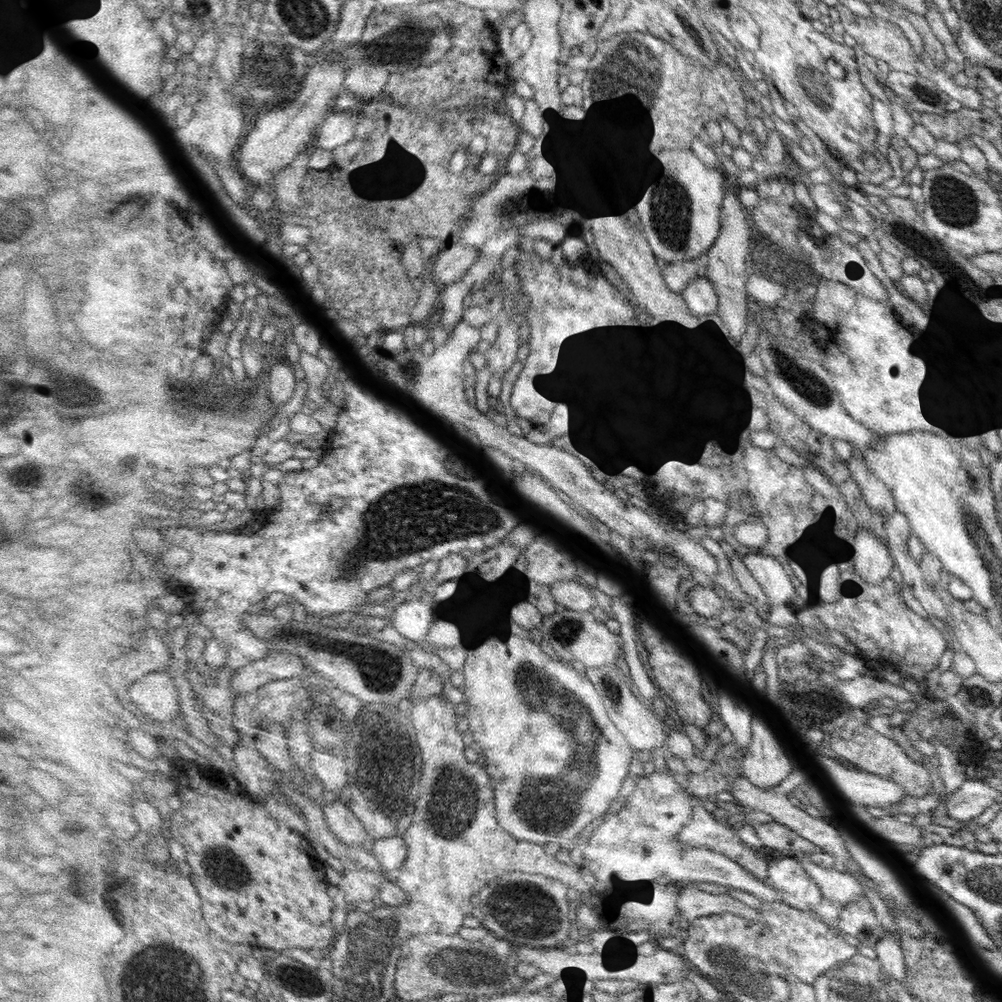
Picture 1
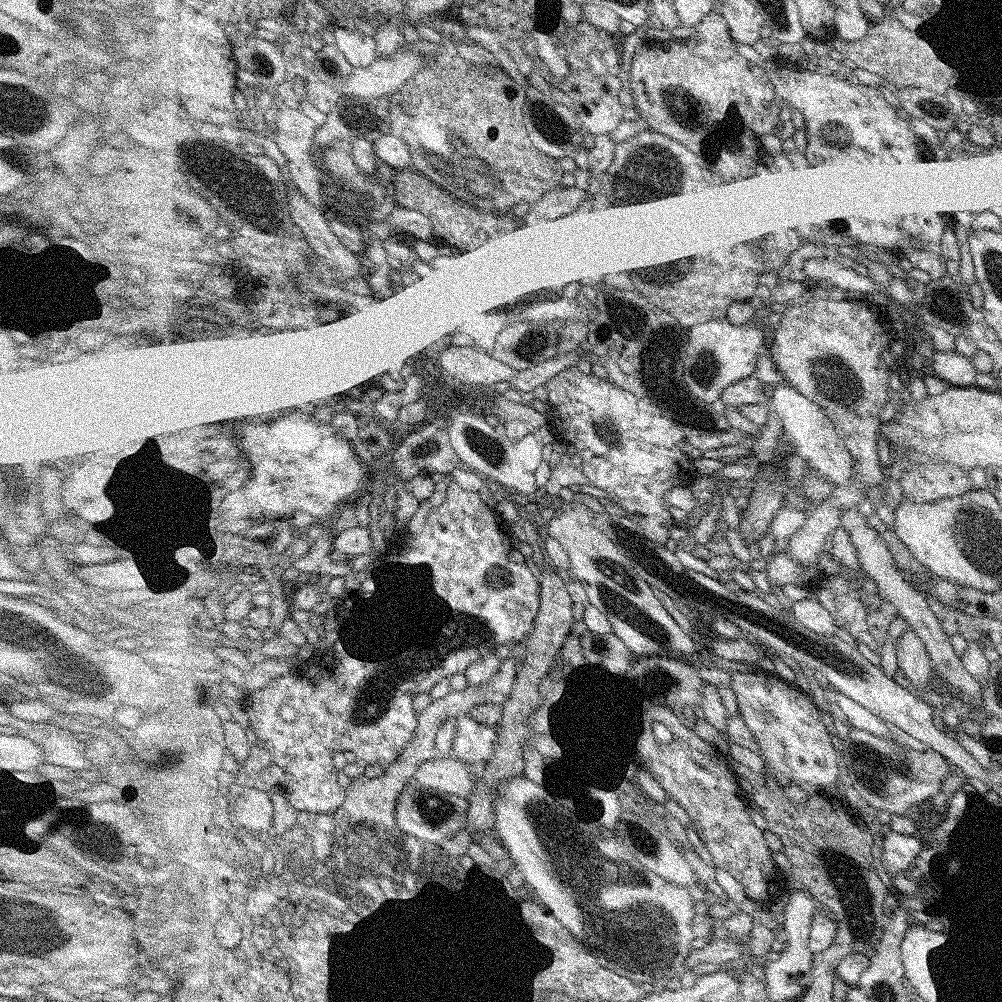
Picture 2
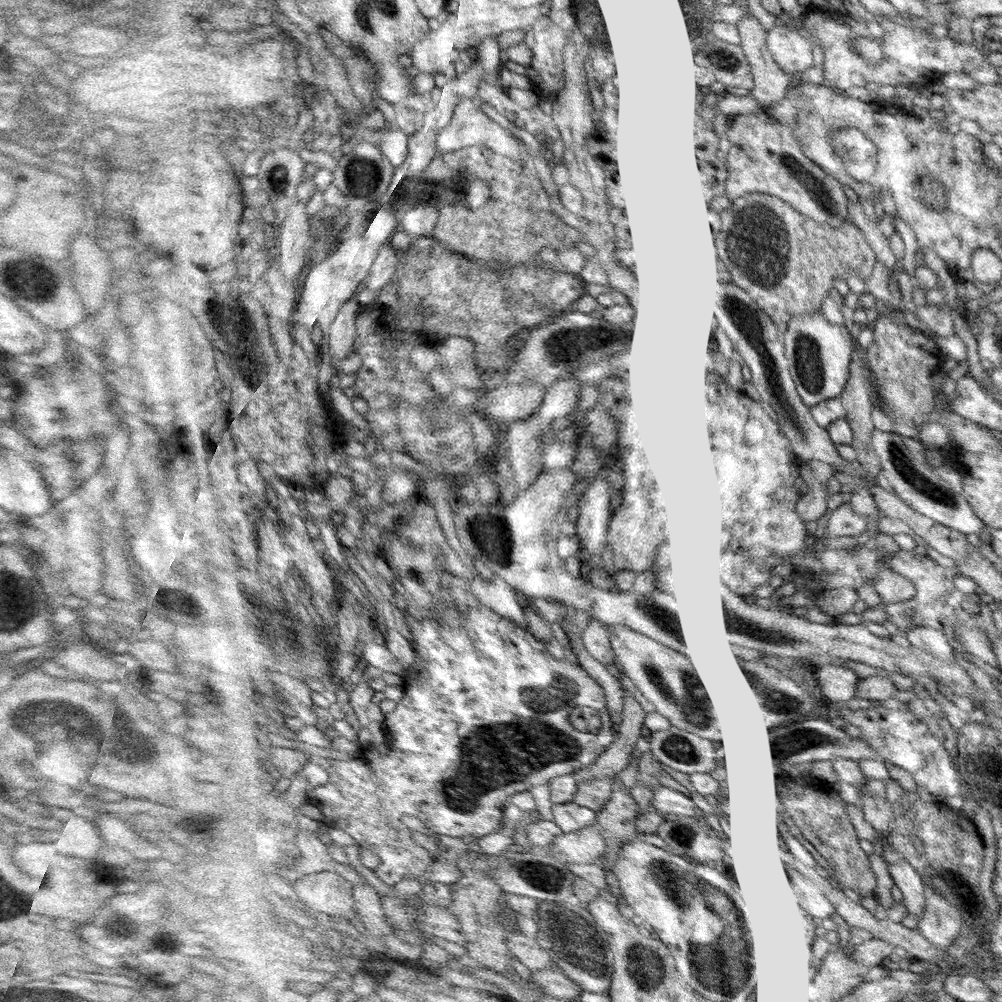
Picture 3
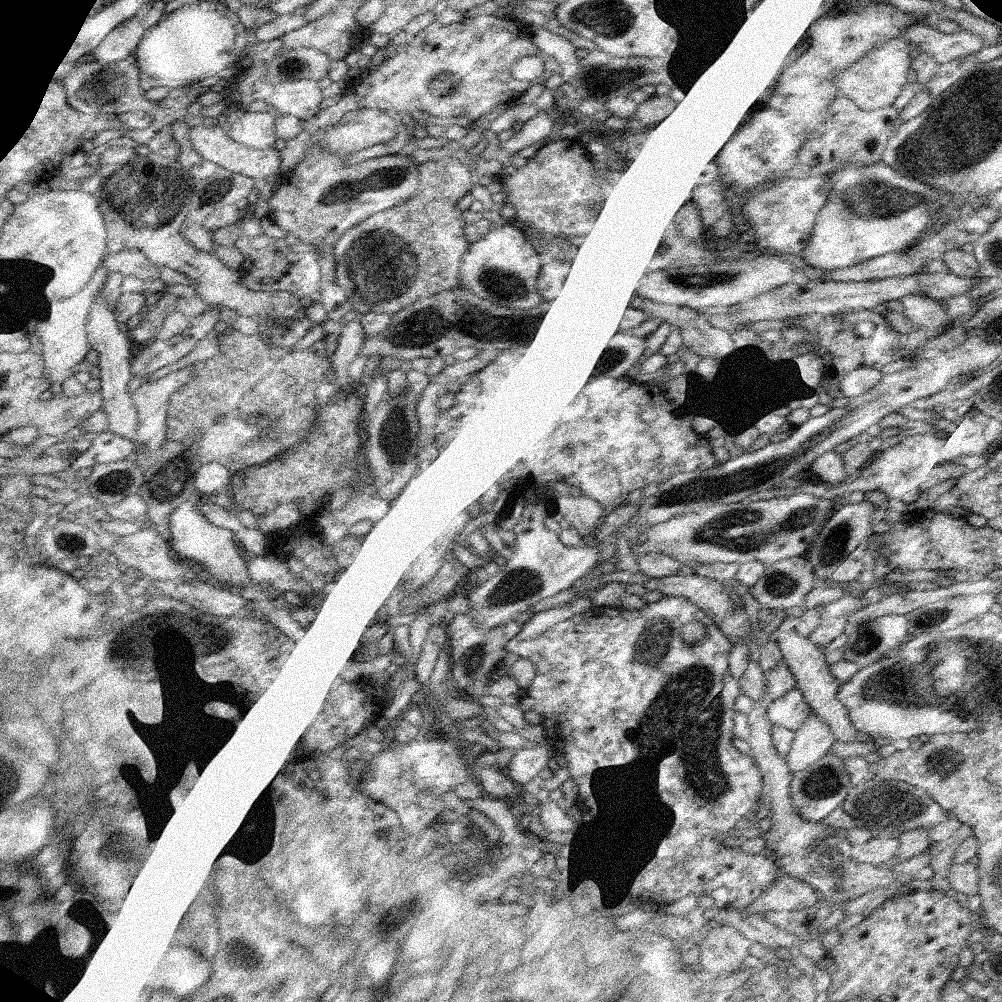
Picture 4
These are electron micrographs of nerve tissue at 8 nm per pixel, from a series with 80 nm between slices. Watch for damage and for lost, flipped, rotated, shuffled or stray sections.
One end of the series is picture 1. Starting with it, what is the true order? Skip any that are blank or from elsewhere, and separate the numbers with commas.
1, 3, 4, 2

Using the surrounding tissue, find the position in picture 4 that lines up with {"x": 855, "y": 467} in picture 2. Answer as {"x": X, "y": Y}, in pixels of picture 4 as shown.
{"x": 736, "y": 273}

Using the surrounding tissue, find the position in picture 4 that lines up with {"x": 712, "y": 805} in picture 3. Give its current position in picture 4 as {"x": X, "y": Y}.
{"x": 870, "y": 579}

